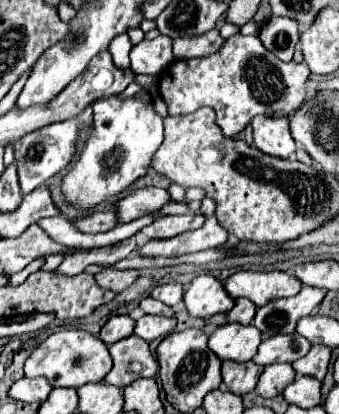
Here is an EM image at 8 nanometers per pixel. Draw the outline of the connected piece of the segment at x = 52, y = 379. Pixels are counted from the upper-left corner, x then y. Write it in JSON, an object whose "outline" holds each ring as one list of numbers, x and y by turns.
{"outline":[[60,329,42,341,24,363,24,377,46,377,52,387,78,389,86,383,98,383,112,369,108,347,84,329]]}

